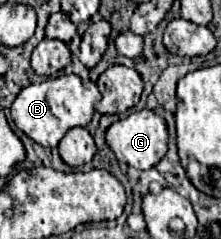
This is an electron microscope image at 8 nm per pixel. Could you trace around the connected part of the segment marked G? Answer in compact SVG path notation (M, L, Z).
M148 108L132 112L128 118L122 118L108 128L106 142L112 148L112 152L116 154L118 162L124 162L138 170L148 170L154 164L158 164L168 150L166 120L156 110L148 110Z

